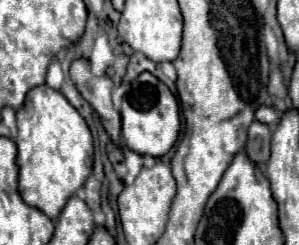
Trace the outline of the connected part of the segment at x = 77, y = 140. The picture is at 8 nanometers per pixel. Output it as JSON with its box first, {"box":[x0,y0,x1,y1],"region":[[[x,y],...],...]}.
{"box":[16,84,94,220],"region":[[[40,84],[28,92],[24,104],[16,110],[16,118],[22,200],[56,220],[68,196],[74,196],[92,172],[94,150],[90,128],[76,108],[68,104],[66,96],[54,88],[48,88],[48,84]]]}

